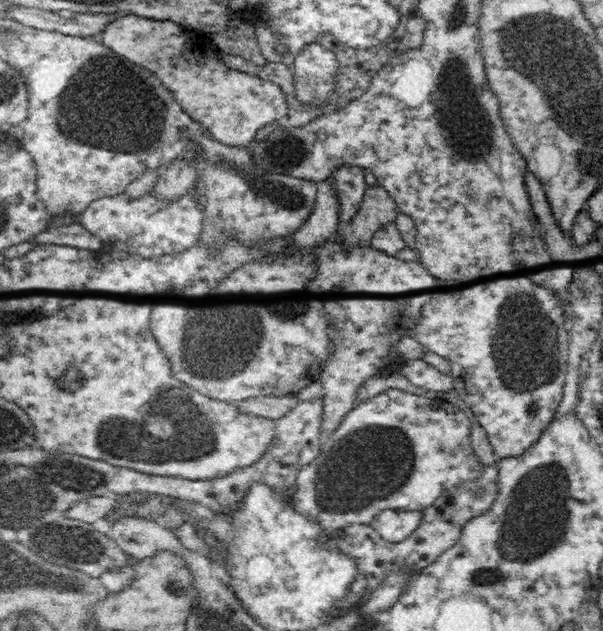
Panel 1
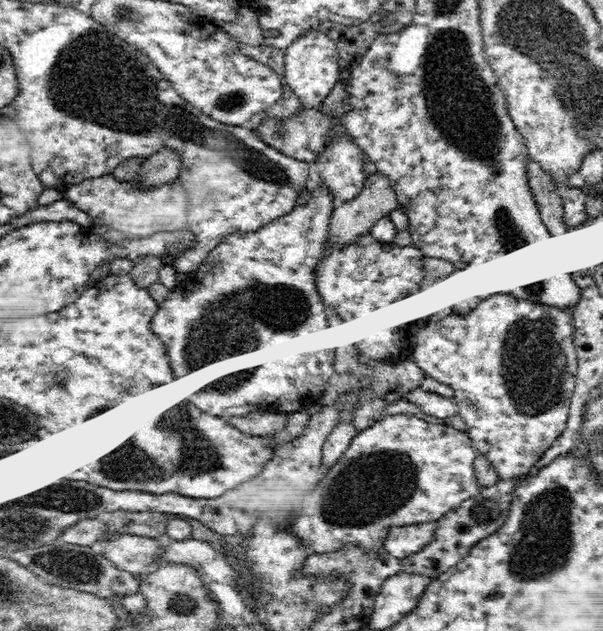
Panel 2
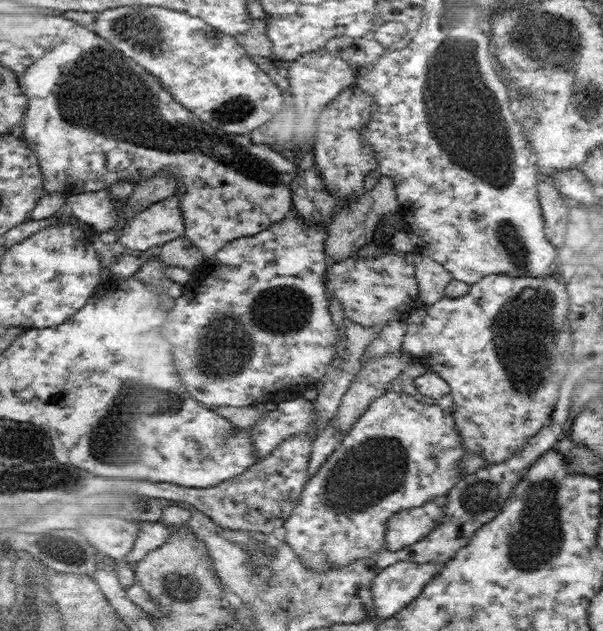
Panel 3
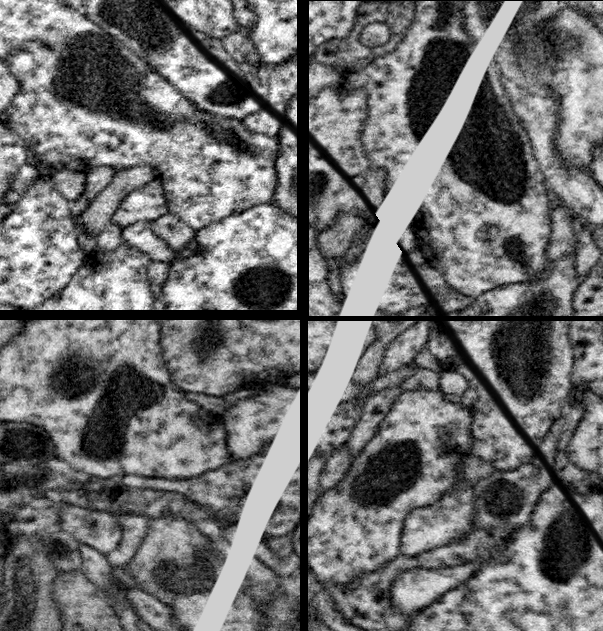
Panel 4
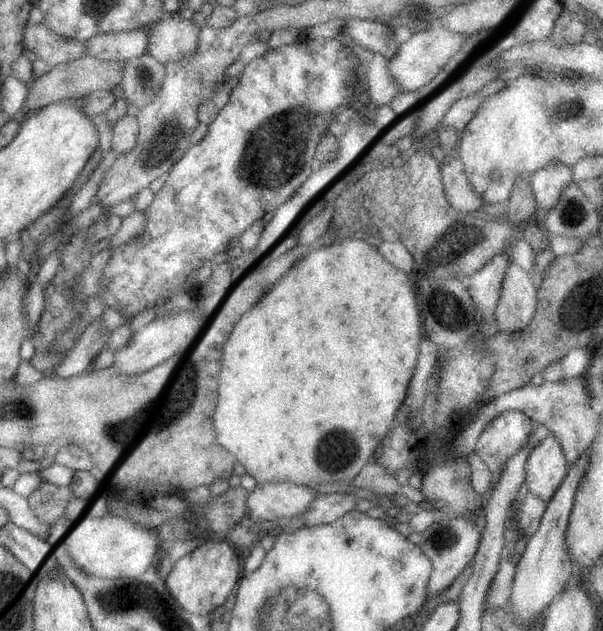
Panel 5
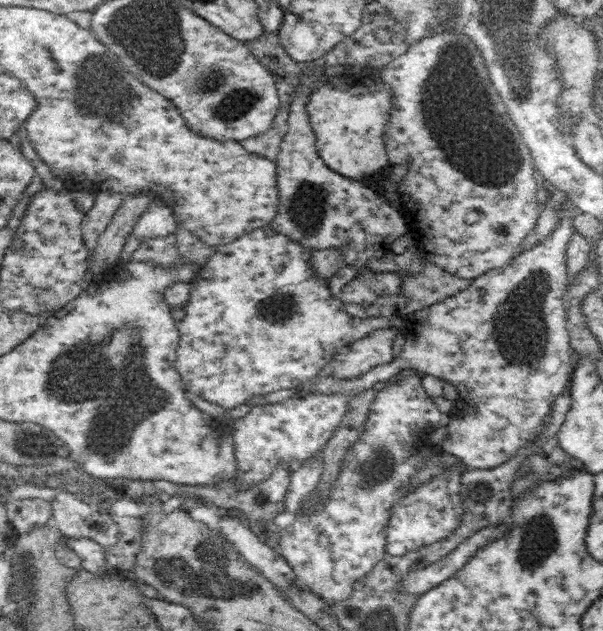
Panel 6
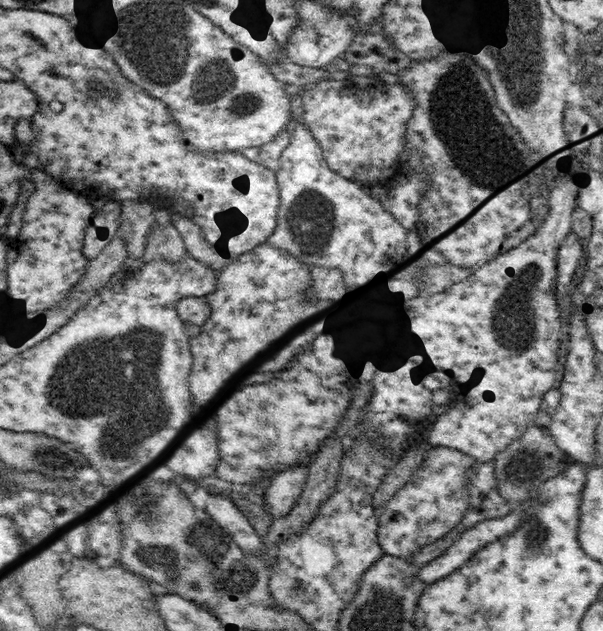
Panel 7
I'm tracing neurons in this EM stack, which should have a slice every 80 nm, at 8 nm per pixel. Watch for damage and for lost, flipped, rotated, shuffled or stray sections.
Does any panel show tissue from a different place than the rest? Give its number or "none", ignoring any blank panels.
5

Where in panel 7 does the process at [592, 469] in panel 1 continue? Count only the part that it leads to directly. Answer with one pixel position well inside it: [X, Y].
[521, 602]

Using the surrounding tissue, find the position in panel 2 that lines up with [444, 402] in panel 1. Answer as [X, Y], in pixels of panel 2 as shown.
[452, 429]

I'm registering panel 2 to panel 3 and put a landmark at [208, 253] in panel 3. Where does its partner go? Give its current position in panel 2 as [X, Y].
[205, 246]

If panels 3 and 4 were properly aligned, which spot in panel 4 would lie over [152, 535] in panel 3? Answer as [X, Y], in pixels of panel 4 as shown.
[144, 531]

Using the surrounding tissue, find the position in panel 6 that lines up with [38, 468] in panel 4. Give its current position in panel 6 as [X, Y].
[41, 468]

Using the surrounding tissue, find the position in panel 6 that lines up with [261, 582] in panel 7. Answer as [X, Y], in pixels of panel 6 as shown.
[264, 587]

